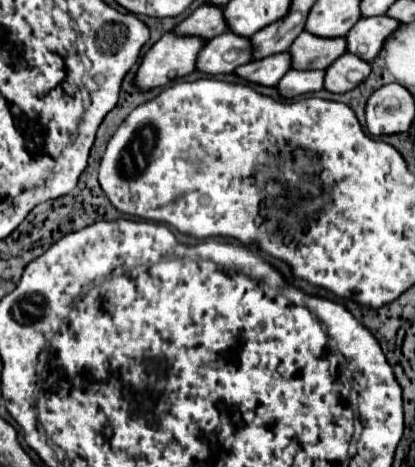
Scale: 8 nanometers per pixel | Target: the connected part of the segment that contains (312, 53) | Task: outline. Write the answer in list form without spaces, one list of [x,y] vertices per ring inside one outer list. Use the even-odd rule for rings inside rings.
[[[303,31],[289,47],[293,57],[293,69],[325,69],[343,53],[347,53],[343,39],[319,39]]]

